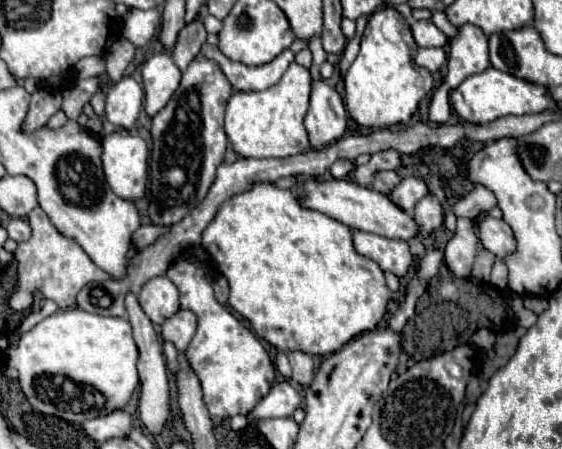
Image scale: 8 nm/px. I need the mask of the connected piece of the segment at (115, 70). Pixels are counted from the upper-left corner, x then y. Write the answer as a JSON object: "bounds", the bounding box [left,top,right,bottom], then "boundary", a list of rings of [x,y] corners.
{"bounds":[106,38,136,82],"boundary":[[[118,38],[110,46],[110,50],[106,54],[106,74],[108,74],[110,82],[116,82],[122,78],[126,64],[130,64],[130,60],[134,58],[134,52],[136,52],[136,46],[126,38]]]}

